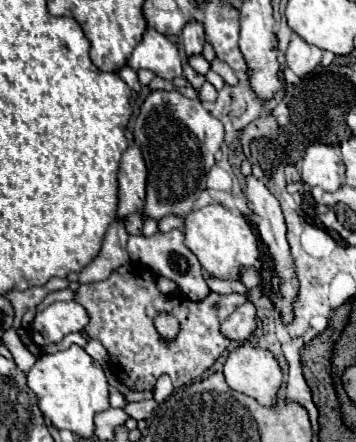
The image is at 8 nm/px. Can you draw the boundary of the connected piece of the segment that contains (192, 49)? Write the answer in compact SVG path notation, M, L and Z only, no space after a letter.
M190 22L186 24L184 32L182 32L182 46L186 50L186 56L202 56L202 48L204 48L204 28L200 28L200 24Z

